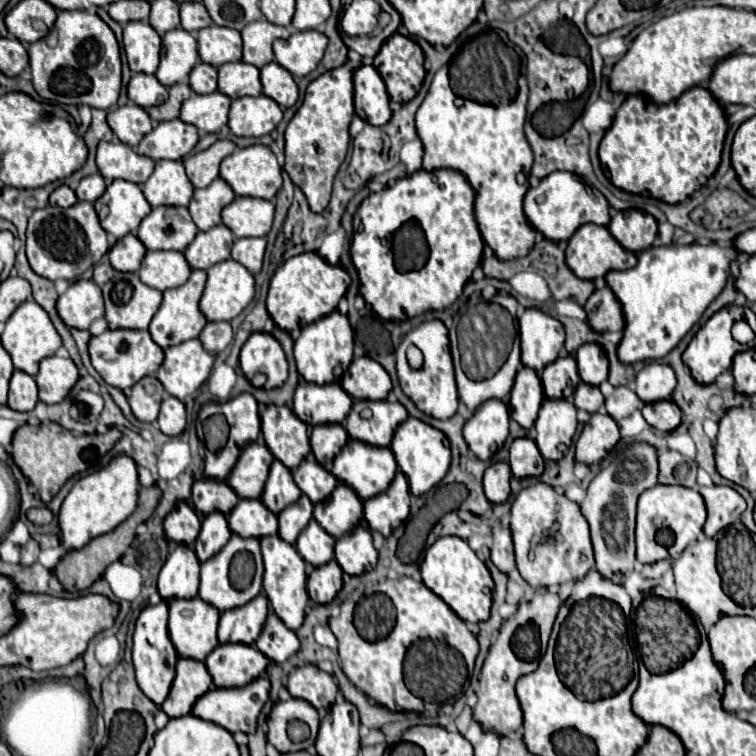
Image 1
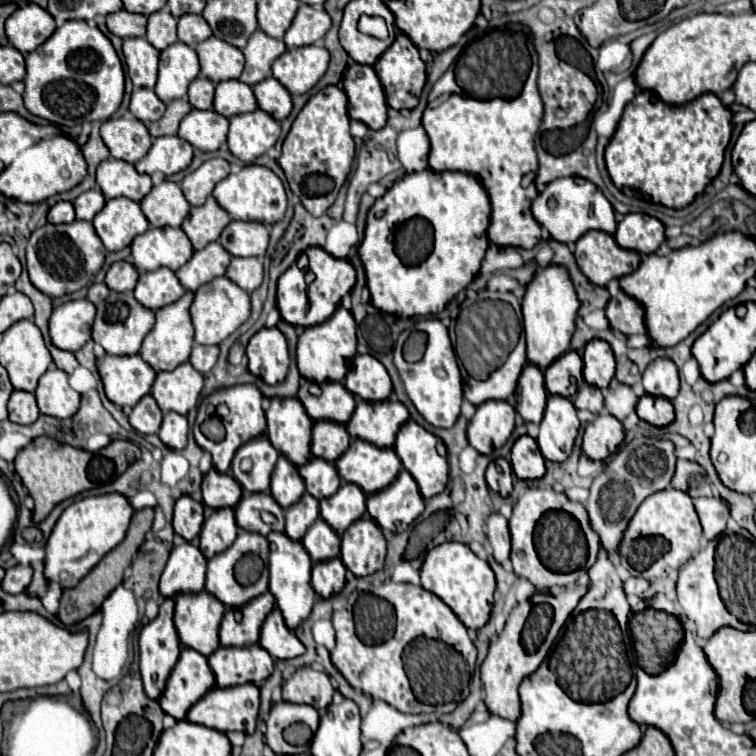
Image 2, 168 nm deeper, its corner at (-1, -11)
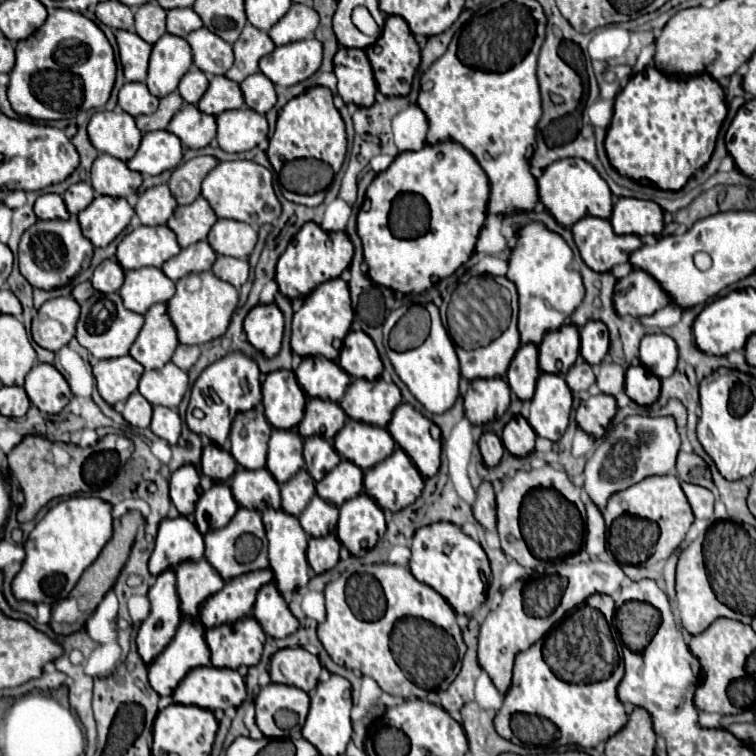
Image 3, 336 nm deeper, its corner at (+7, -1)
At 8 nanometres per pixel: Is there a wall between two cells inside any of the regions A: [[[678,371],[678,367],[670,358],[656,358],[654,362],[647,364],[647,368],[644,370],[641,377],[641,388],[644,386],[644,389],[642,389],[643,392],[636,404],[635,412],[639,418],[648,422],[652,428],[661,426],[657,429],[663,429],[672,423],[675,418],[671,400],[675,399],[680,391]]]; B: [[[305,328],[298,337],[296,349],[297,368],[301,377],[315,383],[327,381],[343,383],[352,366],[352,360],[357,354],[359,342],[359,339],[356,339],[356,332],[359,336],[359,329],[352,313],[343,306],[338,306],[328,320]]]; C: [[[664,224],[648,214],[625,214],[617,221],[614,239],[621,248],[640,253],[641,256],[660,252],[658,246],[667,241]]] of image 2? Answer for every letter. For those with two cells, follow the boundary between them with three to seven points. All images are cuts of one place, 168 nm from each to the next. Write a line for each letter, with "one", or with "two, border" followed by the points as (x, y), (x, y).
A: two, border (643, 392), (651, 395), (661, 395), (670, 401)
B: one
C: one

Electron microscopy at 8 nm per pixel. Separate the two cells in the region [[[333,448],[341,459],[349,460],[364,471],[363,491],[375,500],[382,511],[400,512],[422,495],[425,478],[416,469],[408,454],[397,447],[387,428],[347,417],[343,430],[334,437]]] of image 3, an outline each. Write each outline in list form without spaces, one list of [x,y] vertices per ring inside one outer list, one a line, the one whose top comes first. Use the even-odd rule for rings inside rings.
[[[347,417],[343,430],[336,434],[333,448],[341,459],[346,459],[362,471],[383,462],[397,447],[387,428],[372,426]]]
[[[395,447],[392,454],[385,458],[383,462],[379,462],[372,469],[364,471],[363,491],[372,500],[375,500],[377,506],[382,511],[400,512],[400,510],[413,504],[425,488],[425,478],[421,476],[419,470],[405,454],[404,450]]]

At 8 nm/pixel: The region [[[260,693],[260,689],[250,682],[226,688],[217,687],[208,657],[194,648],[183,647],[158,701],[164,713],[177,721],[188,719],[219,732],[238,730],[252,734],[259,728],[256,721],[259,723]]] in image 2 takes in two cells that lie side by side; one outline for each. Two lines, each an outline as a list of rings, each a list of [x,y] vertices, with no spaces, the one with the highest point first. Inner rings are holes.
[[[183,647],[158,701],[165,714],[185,720],[188,710],[216,686],[208,657]]]
[[[254,683],[220,688],[215,686],[208,690],[196,704],[193,704],[186,714],[186,719],[194,724],[202,724],[208,728],[215,728],[219,732],[239,731],[252,734],[259,728],[258,710],[260,707],[260,689]]]

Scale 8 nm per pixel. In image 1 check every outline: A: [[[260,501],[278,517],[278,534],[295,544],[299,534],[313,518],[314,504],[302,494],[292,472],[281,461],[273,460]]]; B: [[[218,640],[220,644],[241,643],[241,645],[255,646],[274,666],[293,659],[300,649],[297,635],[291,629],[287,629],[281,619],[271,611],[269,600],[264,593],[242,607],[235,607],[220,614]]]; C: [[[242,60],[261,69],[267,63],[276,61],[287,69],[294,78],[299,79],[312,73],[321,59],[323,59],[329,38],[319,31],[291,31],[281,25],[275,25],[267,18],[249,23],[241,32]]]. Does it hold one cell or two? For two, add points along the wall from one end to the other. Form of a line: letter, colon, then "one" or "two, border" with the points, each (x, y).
A: two, border (301, 493), (297, 500), (287, 505), (277, 514)
B: two, border (271, 611), (266, 616), (262, 629), (253, 643), (254, 645)
C: two, border (291, 31), (286, 38), (278, 38), (272, 44), (271, 48), (274, 59)

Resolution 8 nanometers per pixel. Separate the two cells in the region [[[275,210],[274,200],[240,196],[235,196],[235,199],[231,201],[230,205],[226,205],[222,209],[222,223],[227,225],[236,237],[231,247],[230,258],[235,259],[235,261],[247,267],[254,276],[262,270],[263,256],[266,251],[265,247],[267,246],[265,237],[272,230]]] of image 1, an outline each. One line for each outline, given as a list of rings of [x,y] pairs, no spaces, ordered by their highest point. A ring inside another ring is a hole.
[[[235,196],[230,205],[222,209],[222,223],[231,229],[236,238],[266,237],[272,230],[275,210],[274,200]]]
[[[240,237],[236,238],[231,247],[230,258],[247,267],[255,276],[260,273],[263,266],[263,256],[267,240],[265,237]]]

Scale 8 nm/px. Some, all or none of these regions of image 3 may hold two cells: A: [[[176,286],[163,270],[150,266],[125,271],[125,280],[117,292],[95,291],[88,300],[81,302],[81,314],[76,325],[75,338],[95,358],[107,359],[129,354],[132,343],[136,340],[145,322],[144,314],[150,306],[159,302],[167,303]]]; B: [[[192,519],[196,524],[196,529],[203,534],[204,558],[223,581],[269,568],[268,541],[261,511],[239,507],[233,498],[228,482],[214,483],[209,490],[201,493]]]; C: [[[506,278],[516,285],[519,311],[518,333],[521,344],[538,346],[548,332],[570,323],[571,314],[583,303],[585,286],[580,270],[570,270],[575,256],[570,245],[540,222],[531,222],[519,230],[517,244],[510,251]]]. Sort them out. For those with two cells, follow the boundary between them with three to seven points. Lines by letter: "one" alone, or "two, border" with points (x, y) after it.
A: two, border (119, 291), (122, 303), (126, 307), (143, 314)
B: two, border (239, 507), (231, 520), (225, 525), (212, 531), (207, 531), (203, 535)
C: one

